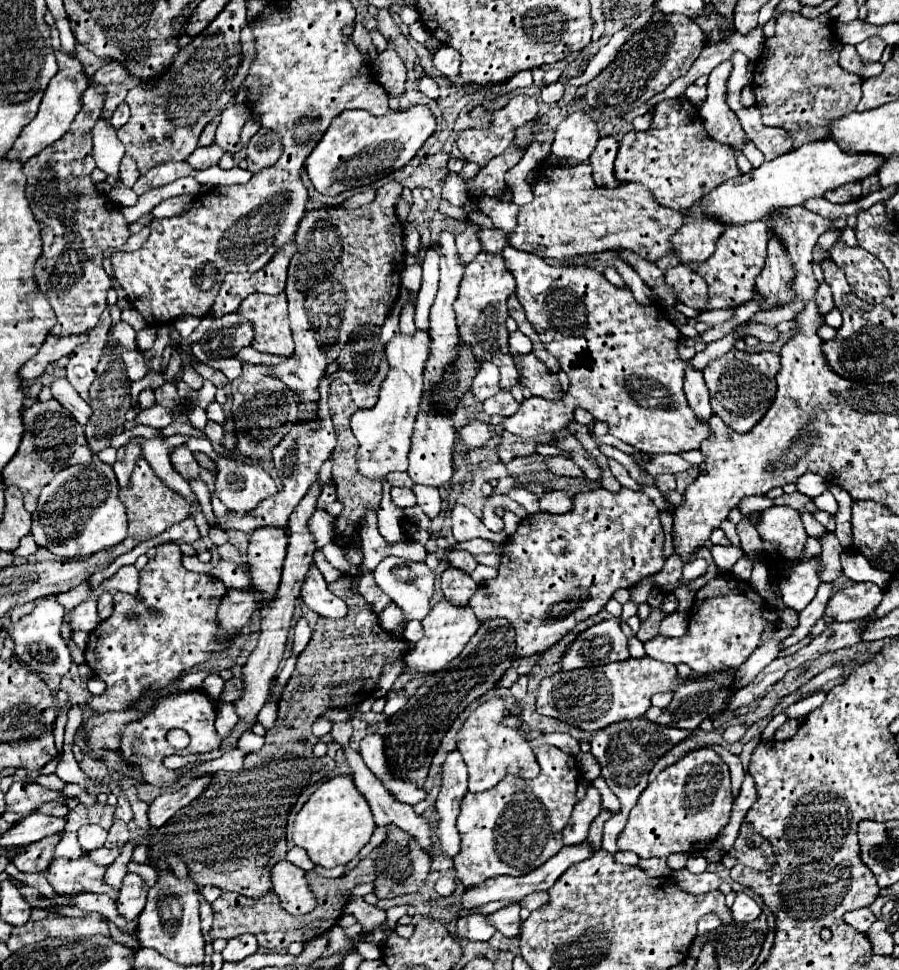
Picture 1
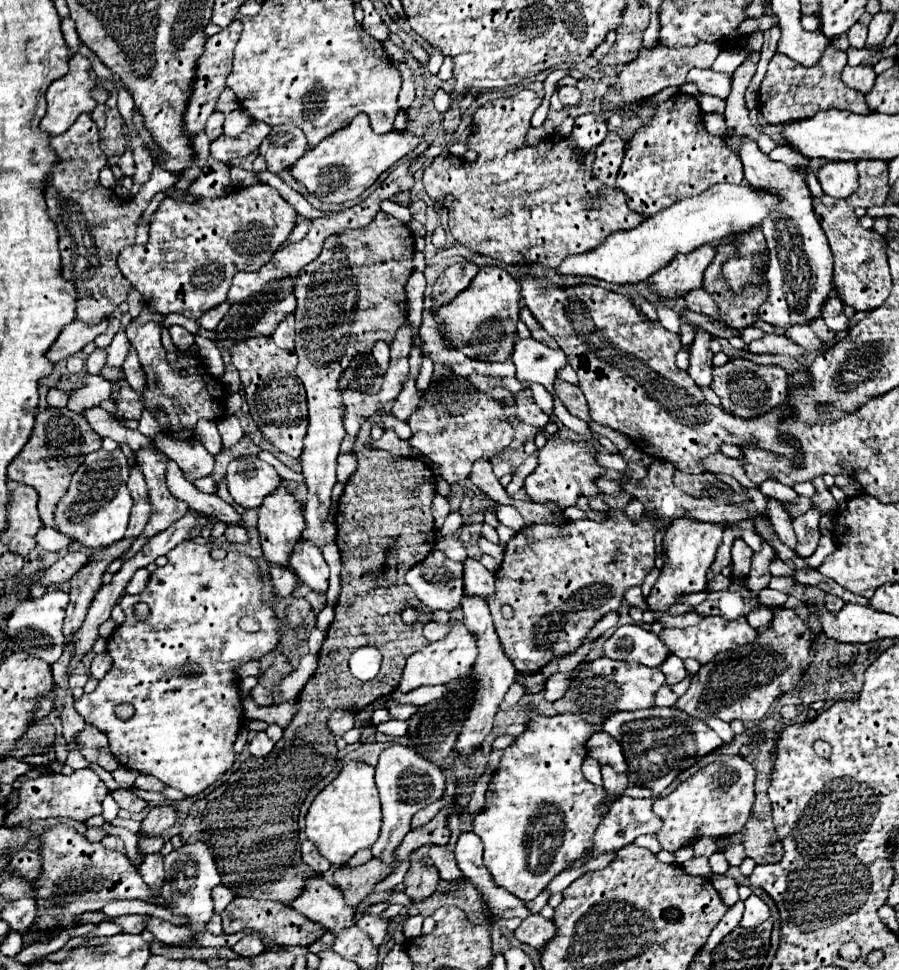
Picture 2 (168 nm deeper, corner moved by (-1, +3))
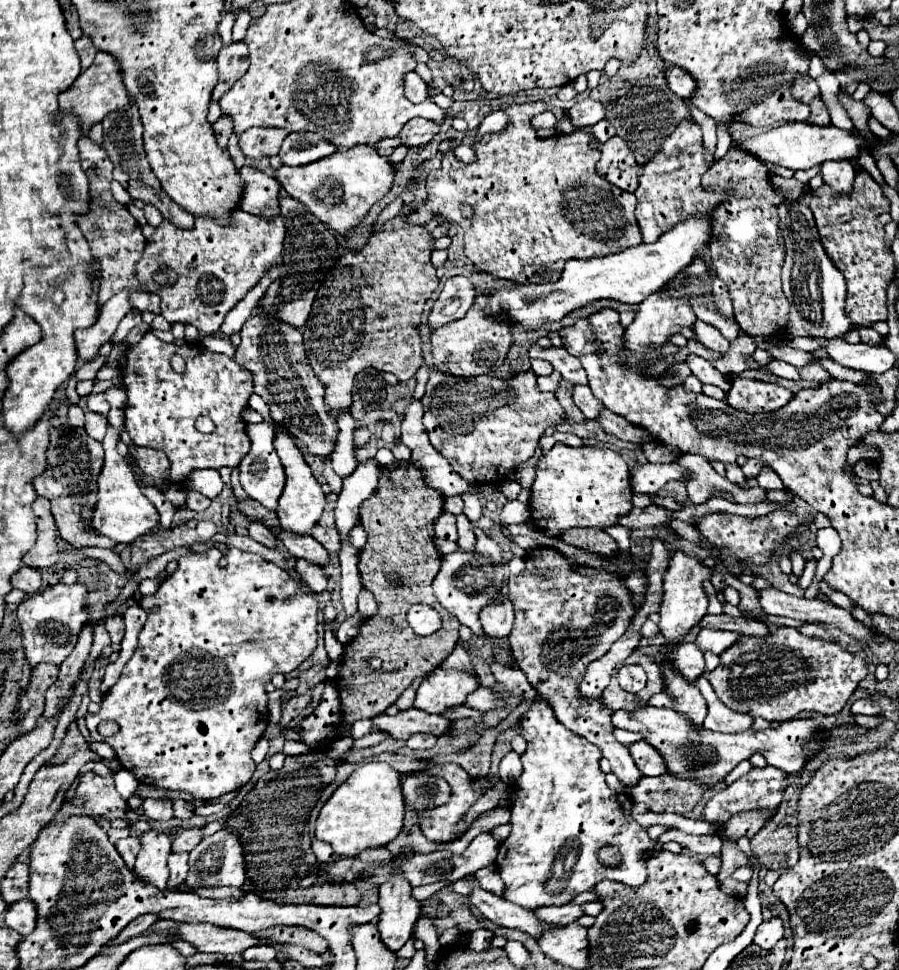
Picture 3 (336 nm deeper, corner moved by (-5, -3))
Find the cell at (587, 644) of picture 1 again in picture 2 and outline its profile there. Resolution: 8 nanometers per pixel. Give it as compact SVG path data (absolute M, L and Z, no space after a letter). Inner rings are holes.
M625 624L605 640L603 656L613 660L639 662L645 666L659 666L665 656L669 656L669 652L663 648L659 636L647 632L639 624Z

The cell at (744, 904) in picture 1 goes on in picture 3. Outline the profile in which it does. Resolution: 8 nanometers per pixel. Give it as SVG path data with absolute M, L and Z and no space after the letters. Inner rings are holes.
M775 916L771 922L763 922L755 934L755 944L761 946L763 950L771 950L779 940L783 938L783 922Z

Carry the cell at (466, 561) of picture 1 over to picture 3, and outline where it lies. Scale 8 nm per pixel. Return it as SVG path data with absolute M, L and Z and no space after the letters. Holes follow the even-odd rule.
M499 594L499 602L495 606L487 606L481 614L483 630L489 638L507 638L513 626L513 606L511 602Z

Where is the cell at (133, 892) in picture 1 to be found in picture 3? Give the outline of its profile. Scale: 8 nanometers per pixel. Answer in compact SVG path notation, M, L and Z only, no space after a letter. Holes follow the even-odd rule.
M181 852L181 854L171 854L169 858L169 870L171 870L171 876L169 876L169 888L175 888L179 884L185 882L187 878L187 870L189 870L189 854L187 852Z

